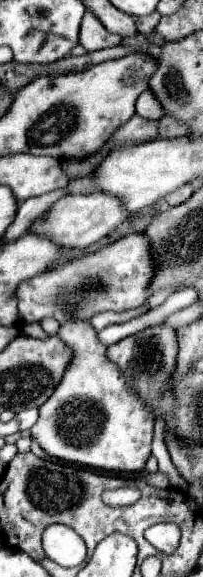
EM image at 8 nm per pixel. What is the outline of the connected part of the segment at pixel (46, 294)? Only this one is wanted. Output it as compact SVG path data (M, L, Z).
M144 233L128 235L92 255L56 265L54 269L24 281L16 291L20 321L32 323L44 317L54 317L60 325L64 325L72 319L90 321L102 311L134 309L150 299L154 271L156 265L150 251L150 239Z

